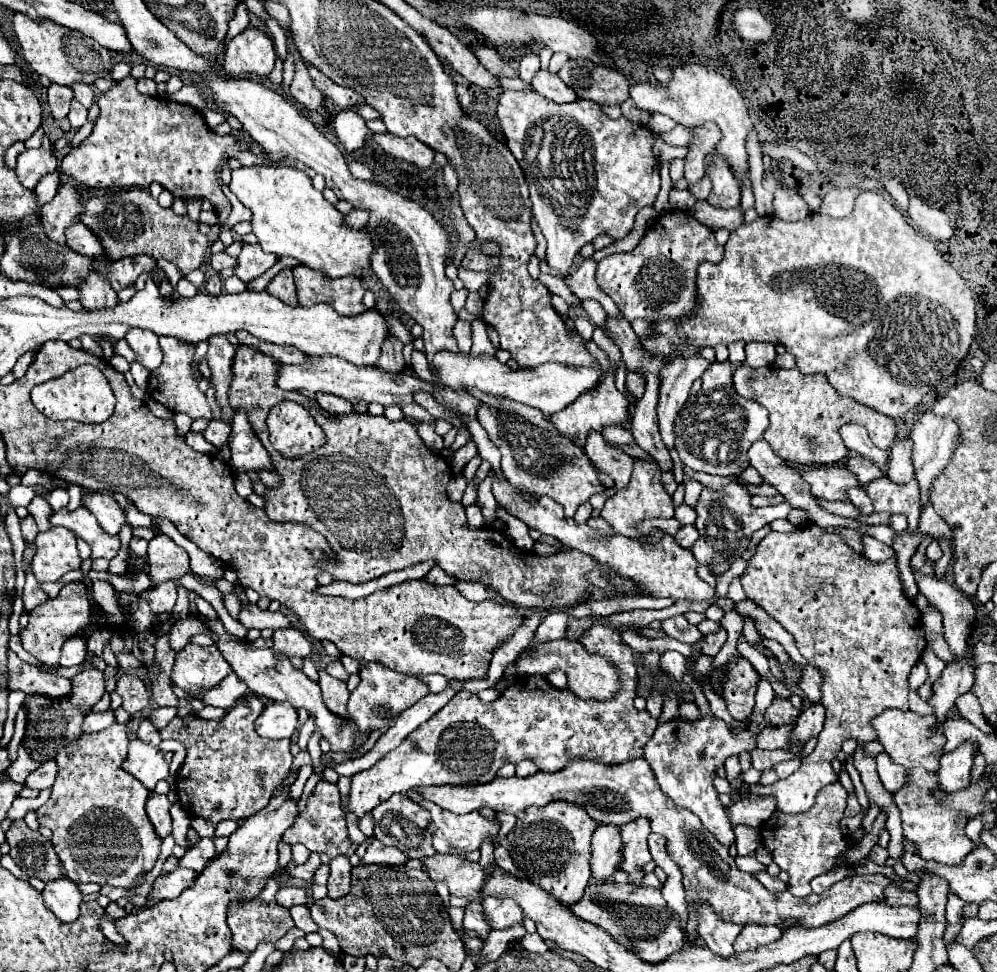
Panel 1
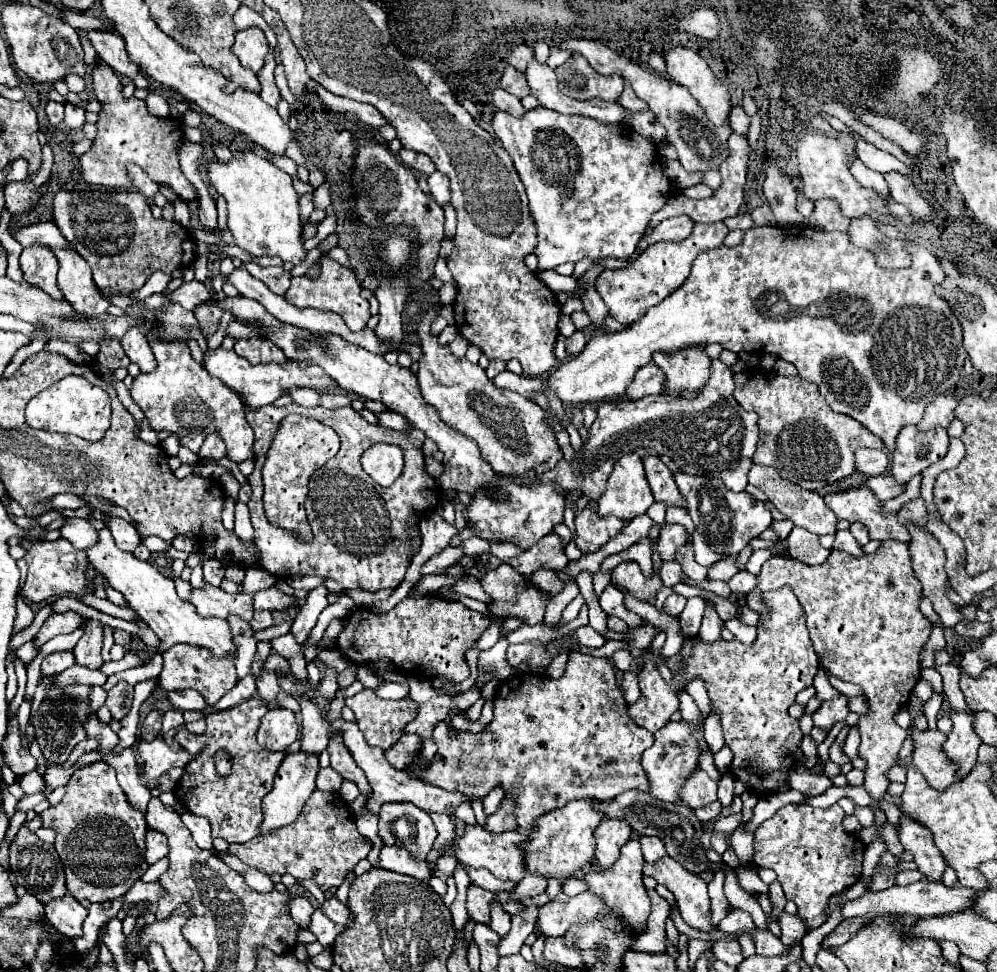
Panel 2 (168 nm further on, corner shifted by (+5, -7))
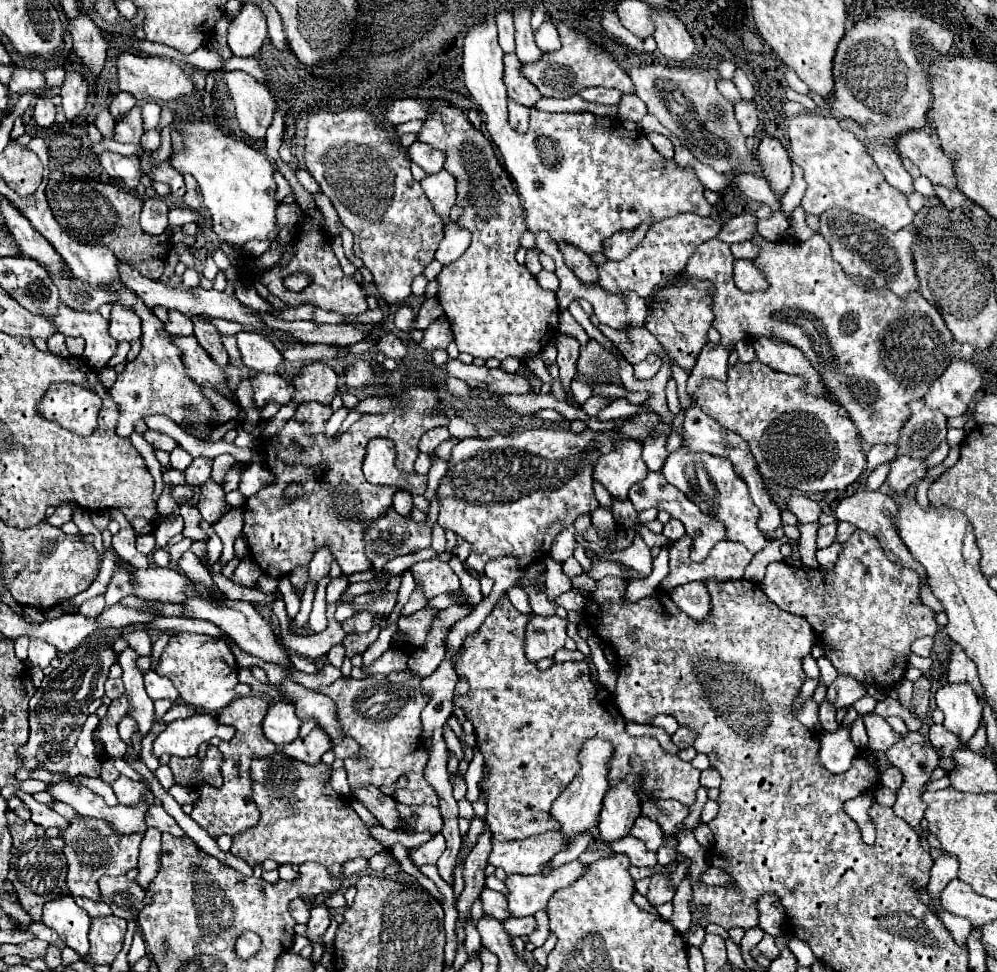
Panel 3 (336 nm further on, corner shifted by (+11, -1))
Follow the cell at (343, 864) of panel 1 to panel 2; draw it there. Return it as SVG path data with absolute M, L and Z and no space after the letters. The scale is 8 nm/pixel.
M331 896L331 898L327 898L327 900L323 902L323 912L325 912L335 924L347 924L347 920L349 920L349 908L347 908L341 900L337 900L335 896Z

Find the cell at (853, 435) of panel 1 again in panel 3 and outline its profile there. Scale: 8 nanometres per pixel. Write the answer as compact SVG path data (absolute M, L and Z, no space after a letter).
M879 444L873 446L867 454L867 468L875 470L877 466L885 464L885 462L893 462L897 458L897 446L895 444Z

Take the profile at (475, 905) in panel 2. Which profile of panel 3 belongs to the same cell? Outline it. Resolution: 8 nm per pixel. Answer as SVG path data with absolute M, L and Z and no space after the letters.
M485 888L481 892L481 900L483 900L483 912L505 922L509 918L509 908L507 908L507 898L501 894L501 892L495 892L495 890L489 890Z

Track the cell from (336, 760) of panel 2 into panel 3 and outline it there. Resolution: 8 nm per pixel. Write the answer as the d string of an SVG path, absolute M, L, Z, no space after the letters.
M367 786L367 788L357 788L353 790L353 794L357 796L359 802L363 802L379 820L379 824L387 830L403 830L401 828L401 816L397 816L397 808L395 808L395 800L391 796L385 796L379 792L379 788L375 786Z

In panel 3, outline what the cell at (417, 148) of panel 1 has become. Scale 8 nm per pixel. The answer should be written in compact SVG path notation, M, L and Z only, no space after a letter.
M417 142L409 148L409 158L419 164L427 174L435 174L443 170L445 164L445 152L435 150L433 146L425 144L425 142Z

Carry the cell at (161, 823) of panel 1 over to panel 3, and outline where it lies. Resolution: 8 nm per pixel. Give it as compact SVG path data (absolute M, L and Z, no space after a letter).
M149 828L145 832L145 838L141 842L141 854L139 854L139 874L135 878L141 888L149 888L149 884L157 876L157 868L161 866L161 832L155 828Z

